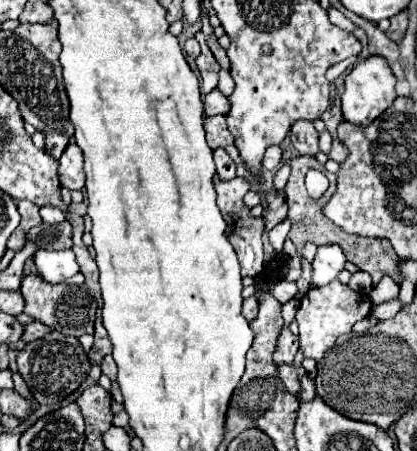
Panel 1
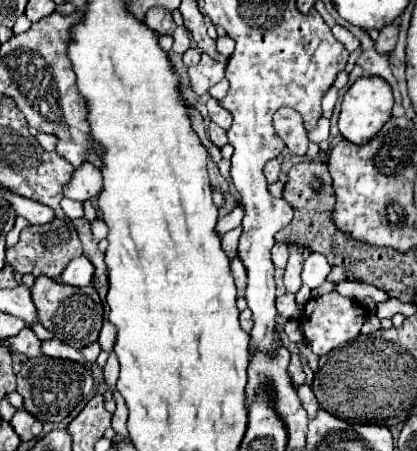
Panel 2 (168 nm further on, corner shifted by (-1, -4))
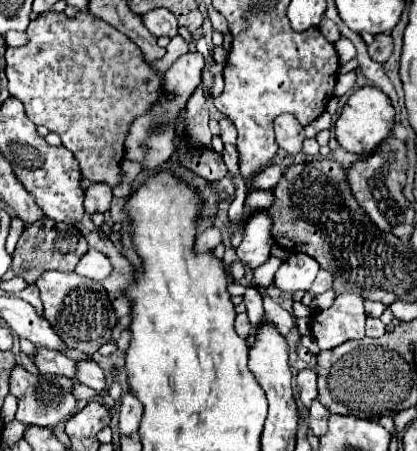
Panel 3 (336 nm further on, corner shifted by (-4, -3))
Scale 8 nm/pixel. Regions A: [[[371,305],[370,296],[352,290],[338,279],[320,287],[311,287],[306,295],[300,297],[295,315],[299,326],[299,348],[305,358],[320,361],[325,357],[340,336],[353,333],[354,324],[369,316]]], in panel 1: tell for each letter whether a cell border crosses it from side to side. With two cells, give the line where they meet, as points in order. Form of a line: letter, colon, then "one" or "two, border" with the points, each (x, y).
A: one

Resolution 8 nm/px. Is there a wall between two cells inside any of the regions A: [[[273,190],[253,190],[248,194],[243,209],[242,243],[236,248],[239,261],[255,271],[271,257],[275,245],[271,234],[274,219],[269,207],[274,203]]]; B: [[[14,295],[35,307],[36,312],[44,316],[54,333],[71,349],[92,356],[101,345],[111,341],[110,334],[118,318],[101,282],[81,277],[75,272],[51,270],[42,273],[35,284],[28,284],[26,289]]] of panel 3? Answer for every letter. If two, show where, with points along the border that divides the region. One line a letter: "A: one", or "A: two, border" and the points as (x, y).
A: two, border (268, 208), (253, 209), (243, 221)
B: two, border (35, 284), (41, 300), (43, 314)

